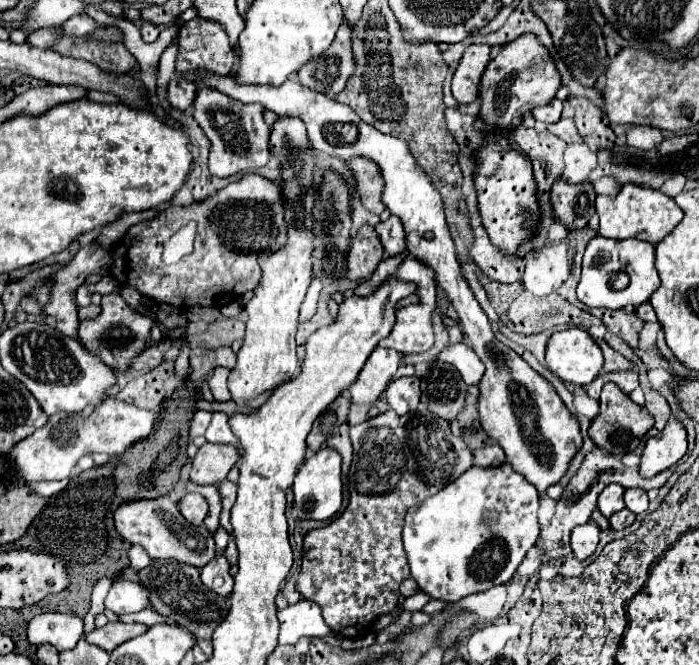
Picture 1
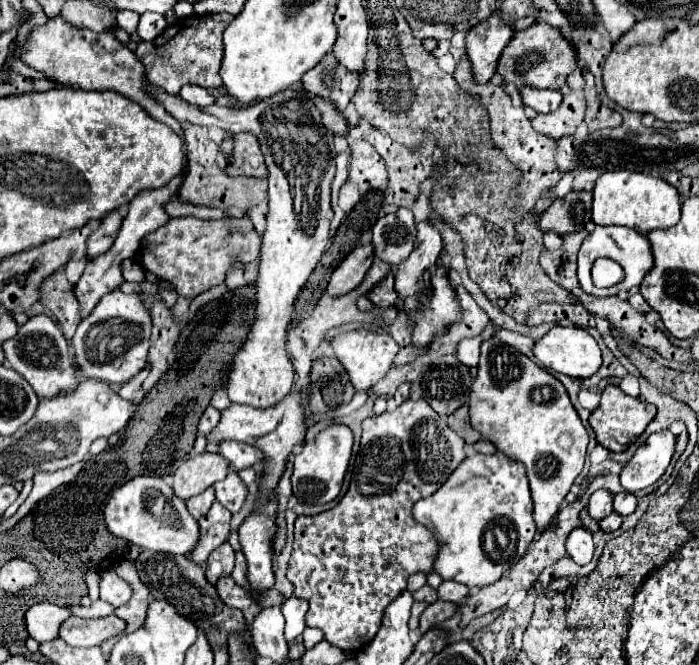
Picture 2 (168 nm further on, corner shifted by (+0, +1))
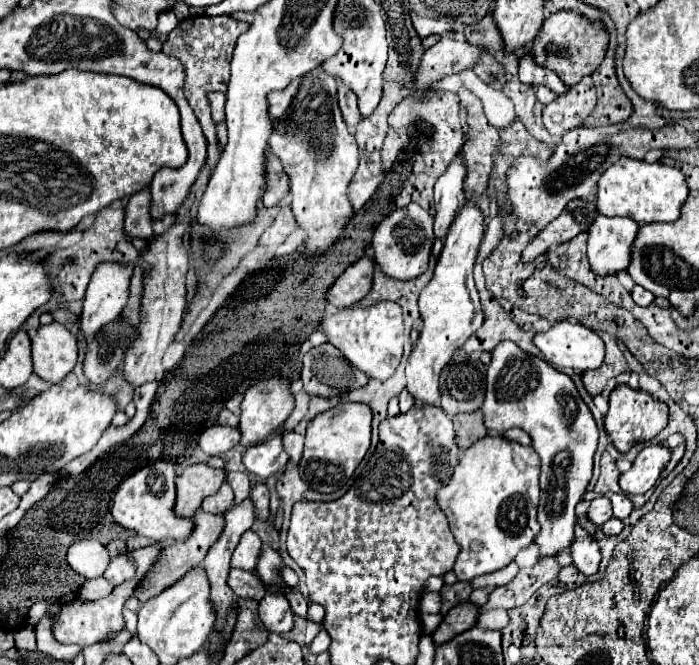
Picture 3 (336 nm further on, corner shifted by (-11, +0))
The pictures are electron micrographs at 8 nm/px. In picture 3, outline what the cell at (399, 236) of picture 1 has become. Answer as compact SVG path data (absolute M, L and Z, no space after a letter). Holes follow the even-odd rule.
M409 203L407 209L395 209L377 227L373 235L373 251L375 251L373 261L381 267L381 271L387 277L393 277L399 281L411 281L427 269L433 241L435 241L433 215L429 215L417 203Z

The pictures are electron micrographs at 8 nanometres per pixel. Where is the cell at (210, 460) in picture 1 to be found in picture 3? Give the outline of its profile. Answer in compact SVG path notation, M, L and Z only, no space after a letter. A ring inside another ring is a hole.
M197 463L187 467L177 477L177 497L175 497L175 513L179 517L193 519L201 501L207 495L213 495L225 481L225 469L211 469L205 463Z

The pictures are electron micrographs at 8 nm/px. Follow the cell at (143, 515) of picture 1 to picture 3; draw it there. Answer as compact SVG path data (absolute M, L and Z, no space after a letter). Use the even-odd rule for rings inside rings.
M155 461L147 467L135 471L129 475L117 489L111 513L119 525L125 529L133 529L143 537L149 537L151 541L183 541L189 537L193 529L191 519L177 517L173 513L173 501L175 501L175 469L169 461Z

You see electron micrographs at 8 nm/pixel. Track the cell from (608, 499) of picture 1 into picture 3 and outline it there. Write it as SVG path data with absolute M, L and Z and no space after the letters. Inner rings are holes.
M607 497L593 499L591 505L589 505L589 509L587 509L587 517L591 519L591 523L595 523L597 527L601 527L605 521L609 521L613 517L611 501Z

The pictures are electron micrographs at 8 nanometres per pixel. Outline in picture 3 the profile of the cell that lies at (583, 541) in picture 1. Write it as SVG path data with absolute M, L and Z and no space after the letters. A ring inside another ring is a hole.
M591 535L577 537L571 545L571 559L583 575L595 575L601 563L601 551L597 541Z

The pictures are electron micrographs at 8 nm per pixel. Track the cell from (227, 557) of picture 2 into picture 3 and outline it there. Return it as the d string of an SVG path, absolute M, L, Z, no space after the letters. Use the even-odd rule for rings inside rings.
M247 531L247 535L241 537L237 549L233 551L231 567L245 569L245 571L255 571L259 555L261 555L261 545L263 545L263 541L259 539L259 535L253 533L253 531Z

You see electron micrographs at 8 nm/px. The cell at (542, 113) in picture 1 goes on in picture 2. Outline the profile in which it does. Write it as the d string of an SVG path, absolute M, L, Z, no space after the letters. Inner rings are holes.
M524 88L522 90L522 100L524 100L524 106L530 106L538 114L548 114L548 112L558 110L558 106L562 102L562 94L556 92L556 90Z

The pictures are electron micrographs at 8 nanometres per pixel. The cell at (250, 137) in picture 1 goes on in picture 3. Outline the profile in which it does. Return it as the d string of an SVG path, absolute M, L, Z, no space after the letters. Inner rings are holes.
M269 153L267 155L267 191L263 195L263 205L277 207L287 195L289 195L287 173L283 171L283 165L279 163L279 159L273 153Z

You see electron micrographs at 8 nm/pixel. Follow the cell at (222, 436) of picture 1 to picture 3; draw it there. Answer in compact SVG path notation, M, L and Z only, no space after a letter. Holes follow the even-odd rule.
M273 435L269 441L261 443L259 447L251 447L243 453L243 465L247 467L247 471L263 479L275 475L277 471L283 471L287 459L289 457L283 449L281 435Z

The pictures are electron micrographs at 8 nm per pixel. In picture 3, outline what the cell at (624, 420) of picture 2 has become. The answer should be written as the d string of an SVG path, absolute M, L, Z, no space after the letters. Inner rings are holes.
M619 385L613 389L609 397L609 413L605 415L605 431L621 453L627 453L635 443L643 443L653 439L667 425L667 405L653 399L649 393L641 389L631 389L627 385Z

